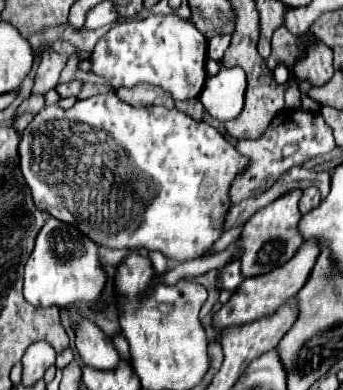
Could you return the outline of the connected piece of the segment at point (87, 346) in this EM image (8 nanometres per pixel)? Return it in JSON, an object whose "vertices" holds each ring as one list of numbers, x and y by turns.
{"vertices":[[81,319,75,331,75,347,85,365,95,369,115,369,119,355,113,341,91,319]]}

